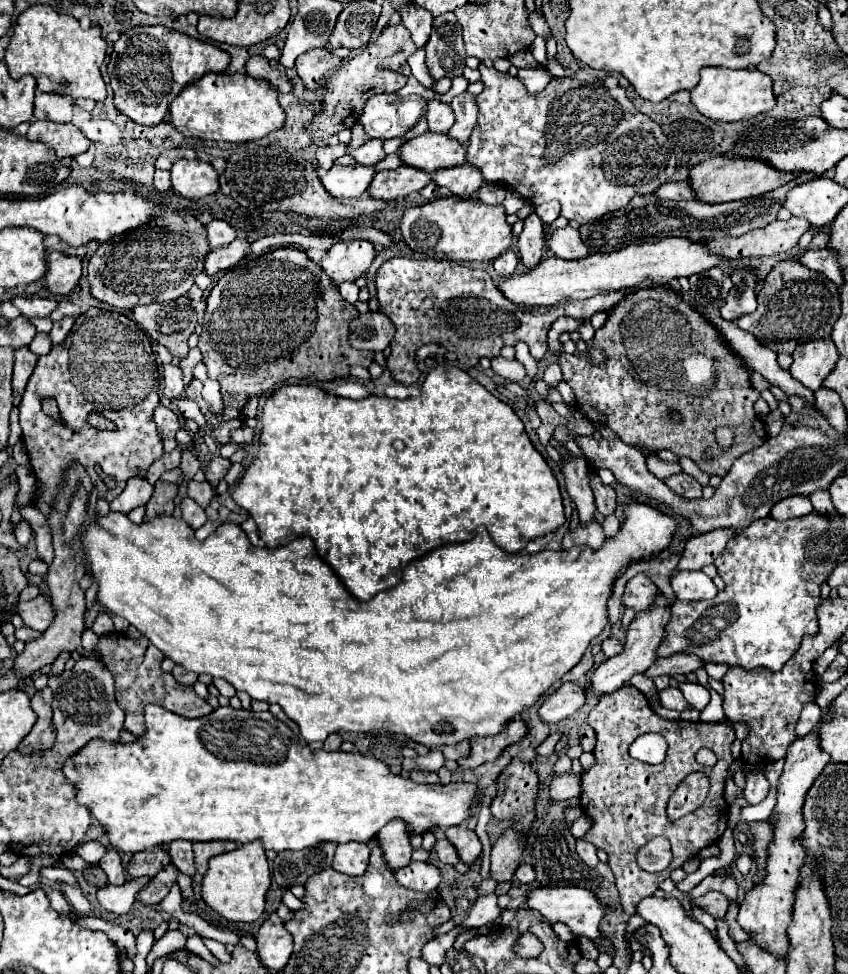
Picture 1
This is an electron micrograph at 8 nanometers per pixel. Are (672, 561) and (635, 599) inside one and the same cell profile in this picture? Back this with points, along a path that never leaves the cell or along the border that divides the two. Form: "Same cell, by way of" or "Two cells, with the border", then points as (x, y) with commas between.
Two cells, with the border (626, 585), (637, 574), (649, 573), (650, 579), (656, 584), (659, 592)

